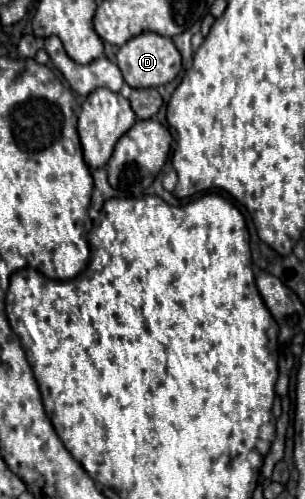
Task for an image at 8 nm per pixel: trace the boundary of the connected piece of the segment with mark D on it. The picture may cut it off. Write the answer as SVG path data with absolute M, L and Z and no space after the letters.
M144 32L140 36L134 36L118 50L118 68L122 70L124 82L130 88L152 88L162 86L174 80L182 68L182 56L178 48L174 46L172 38L160 36L156 32Z

